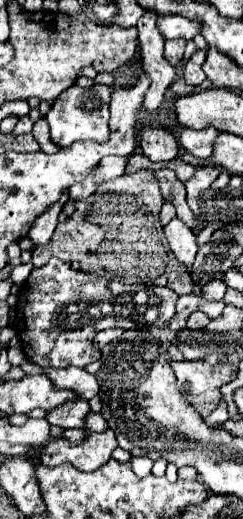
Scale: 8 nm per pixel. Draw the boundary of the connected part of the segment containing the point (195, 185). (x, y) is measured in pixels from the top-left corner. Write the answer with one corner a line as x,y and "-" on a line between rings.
201,166
201,168
195,168
195,174
185,182
187,202
189,202
189,206
191,206
191,210
197,216
201,226
205,226
207,222
203,220
201,210
199,210
199,196
211,186
211,182
217,180
217,176
219,176
219,170
215,166

